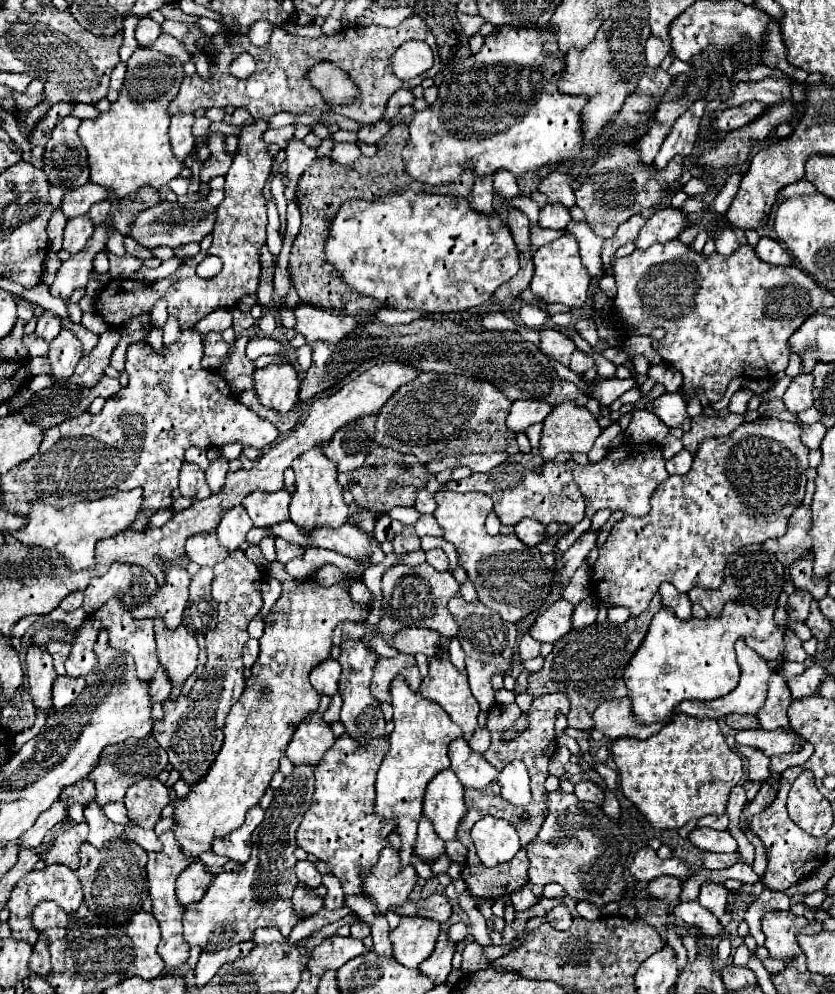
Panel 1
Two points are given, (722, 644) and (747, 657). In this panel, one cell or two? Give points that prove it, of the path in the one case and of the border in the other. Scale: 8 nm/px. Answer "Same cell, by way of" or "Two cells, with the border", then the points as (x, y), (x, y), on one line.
Two cells, with the border (711, 700), (726, 696), (739, 683), (740, 670), (734, 647), (738, 639), (745, 640), (753, 650), (756, 650), (776, 669)

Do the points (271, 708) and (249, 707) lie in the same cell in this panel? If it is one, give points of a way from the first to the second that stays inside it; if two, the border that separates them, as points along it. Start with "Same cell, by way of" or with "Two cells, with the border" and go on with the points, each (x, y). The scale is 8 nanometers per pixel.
Same cell, by way of (260, 706)

